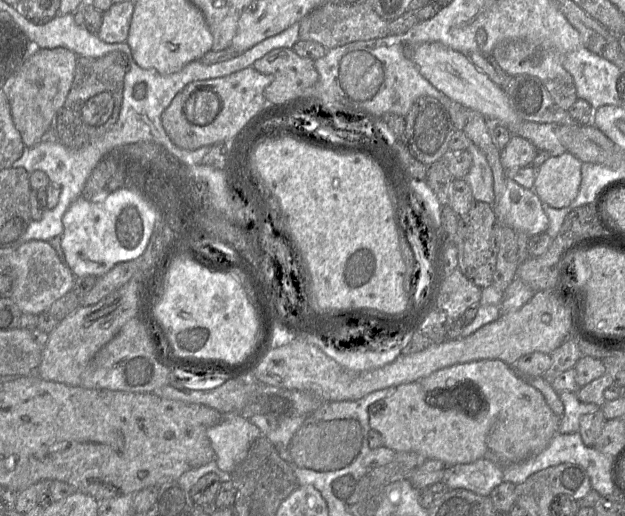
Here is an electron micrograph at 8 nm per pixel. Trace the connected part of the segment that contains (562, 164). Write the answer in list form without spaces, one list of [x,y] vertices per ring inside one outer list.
[[[568,151],[551,154],[536,169],[533,190],[544,205],[560,209],[569,206],[578,195],[583,162]]]

